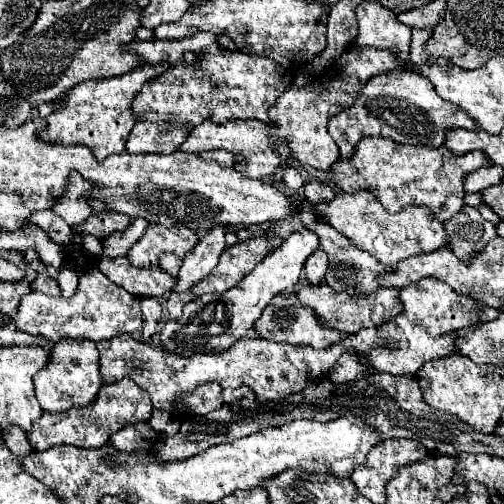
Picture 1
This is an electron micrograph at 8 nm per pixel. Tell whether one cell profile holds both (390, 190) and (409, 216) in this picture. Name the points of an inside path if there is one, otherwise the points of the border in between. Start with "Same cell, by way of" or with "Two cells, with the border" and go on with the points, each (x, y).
Two cells, with the border (371, 193), (372, 197), (375, 197), (376, 201), (379, 201), (385, 210), (392, 213), (400, 212), (405, 206), (427, 208)

